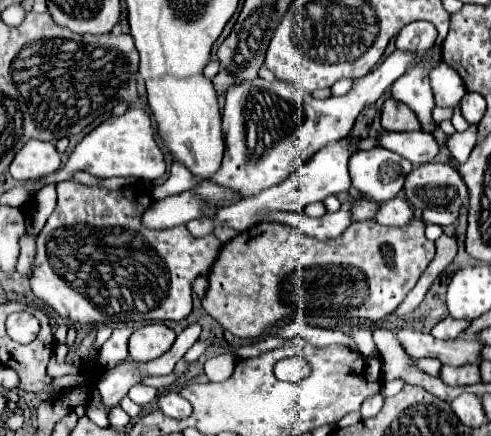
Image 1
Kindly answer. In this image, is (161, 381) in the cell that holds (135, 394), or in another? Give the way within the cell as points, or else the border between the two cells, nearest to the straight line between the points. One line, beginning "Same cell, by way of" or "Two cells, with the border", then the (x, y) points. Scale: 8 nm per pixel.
Two cells, with the border (141, 383), (158, 389)

